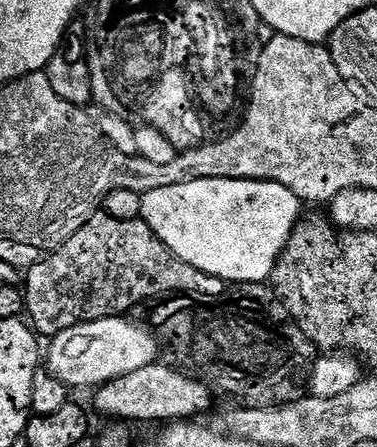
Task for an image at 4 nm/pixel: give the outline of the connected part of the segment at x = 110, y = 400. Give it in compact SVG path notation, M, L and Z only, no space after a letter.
M162 365L136 368L136 372L128 372L97 387L95 394L98 395L95 396L94 402L98 405L99 412L127 418L122 419L127 423L162 422L161 424L170 424L175 420L190 420L198 416L194 414L204 413L210 406L211 387L197 376Z

